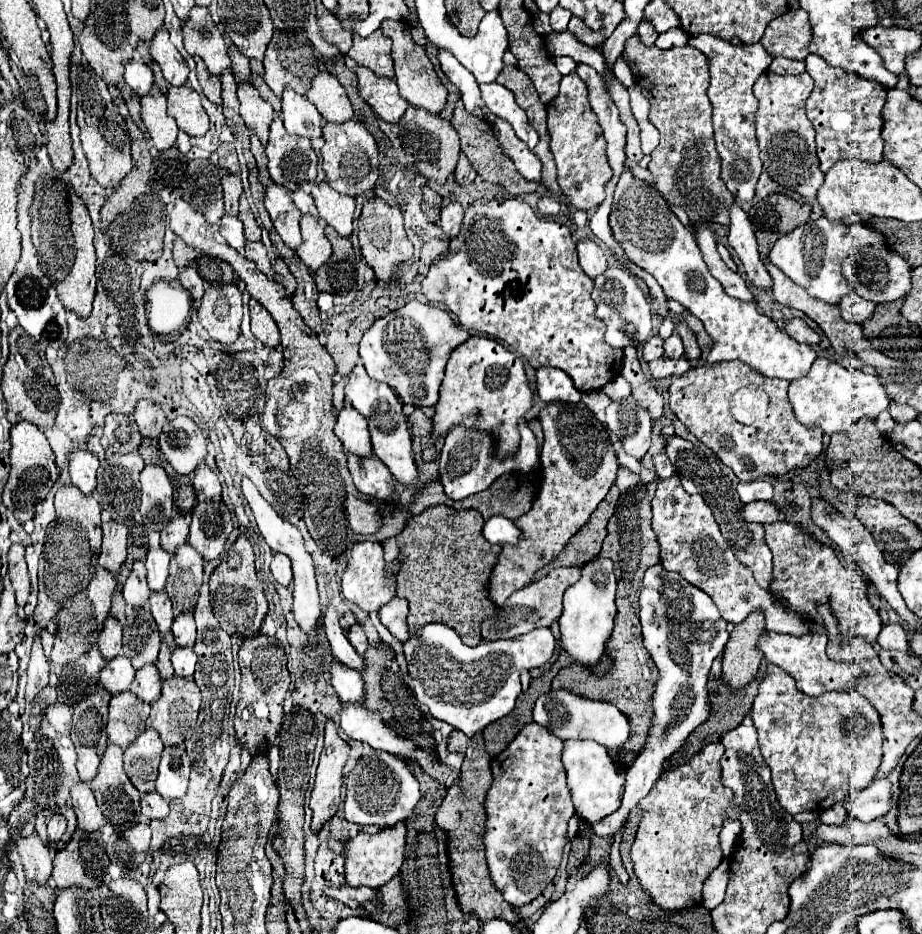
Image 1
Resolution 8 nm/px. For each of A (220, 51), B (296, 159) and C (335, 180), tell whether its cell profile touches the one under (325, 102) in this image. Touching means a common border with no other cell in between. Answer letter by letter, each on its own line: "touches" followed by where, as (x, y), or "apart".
A: apart
B: apart
C: touches (339, 123)

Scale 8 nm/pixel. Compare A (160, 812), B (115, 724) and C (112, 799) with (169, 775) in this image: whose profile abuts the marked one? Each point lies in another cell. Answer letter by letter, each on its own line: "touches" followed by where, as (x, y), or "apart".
A: touches (161, 796)
B: apart
C: apart

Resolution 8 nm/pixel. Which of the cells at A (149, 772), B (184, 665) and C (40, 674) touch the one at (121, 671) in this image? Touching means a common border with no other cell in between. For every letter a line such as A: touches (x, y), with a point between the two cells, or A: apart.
A: apart
B: apart
C: apart

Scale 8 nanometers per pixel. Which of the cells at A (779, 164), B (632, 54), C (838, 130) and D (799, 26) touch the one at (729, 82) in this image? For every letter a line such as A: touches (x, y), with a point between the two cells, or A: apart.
A: touches (754, 120)
B: touches (712, 119)
C: apart
D: touches (765, 50)

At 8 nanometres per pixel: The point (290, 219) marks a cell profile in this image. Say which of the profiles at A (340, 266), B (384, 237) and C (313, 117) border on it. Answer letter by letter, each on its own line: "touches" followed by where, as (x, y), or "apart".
A: apart
B: apart
C: apart

